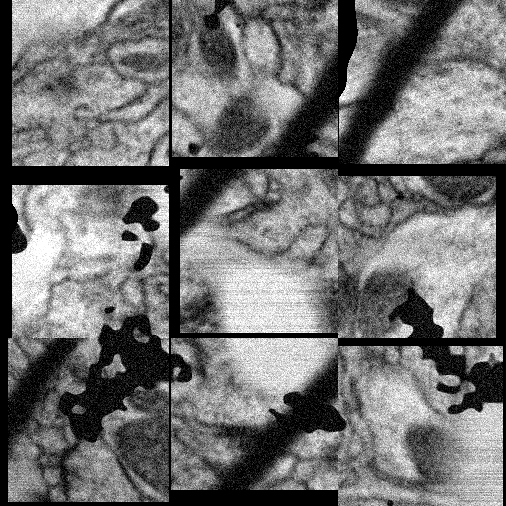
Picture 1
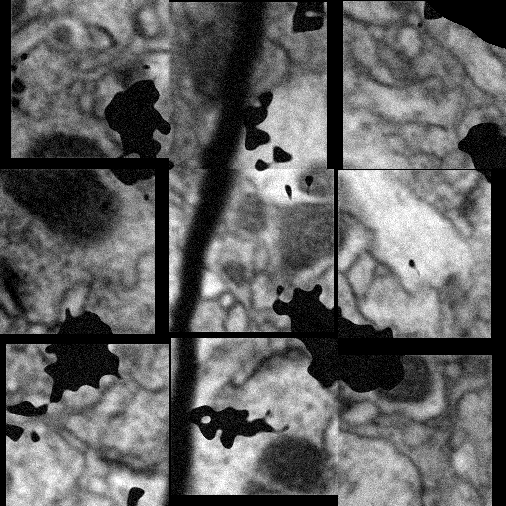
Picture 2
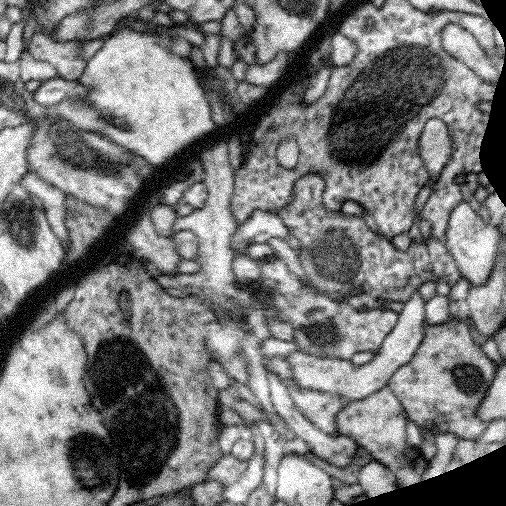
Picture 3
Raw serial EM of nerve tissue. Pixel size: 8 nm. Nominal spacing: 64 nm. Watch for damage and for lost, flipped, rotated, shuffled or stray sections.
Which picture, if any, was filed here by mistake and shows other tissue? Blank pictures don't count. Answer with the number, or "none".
none

